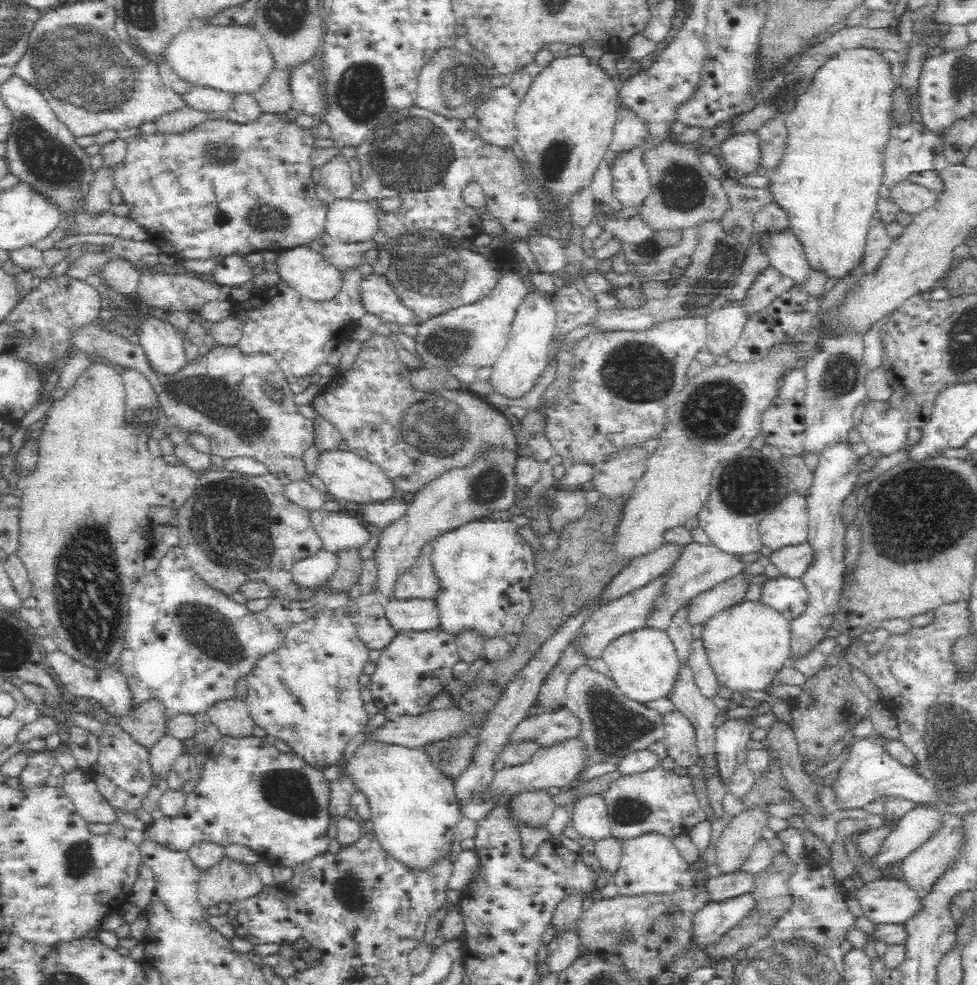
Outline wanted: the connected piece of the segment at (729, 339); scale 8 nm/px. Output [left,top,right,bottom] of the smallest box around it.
[705,304,747,356]

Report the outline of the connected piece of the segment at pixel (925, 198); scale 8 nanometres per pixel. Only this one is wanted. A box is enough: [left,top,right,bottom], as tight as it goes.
[887,179,936,215]

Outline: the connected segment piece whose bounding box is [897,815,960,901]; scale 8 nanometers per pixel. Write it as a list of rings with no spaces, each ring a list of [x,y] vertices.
[[[945,815],[941,824],[938,831],[935,831],[926,842],[916,847],[897,865],[899,871],[897,874],[898,881],[908,887],[918,897],[919,901],[930,890],[932,884],[936,882],[936,878],[946,870],[946,866],[952,862],[952,858],[956,854],[956,844],[960,840],[960,829],[956,829],[956,826],[960,824],[958,816]]]

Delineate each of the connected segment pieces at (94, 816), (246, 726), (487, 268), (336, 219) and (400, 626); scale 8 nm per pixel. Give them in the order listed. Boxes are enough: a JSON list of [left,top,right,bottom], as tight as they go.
[[61,770,118,824],[206,699,255,738],[383,230,498,326],[325,197,376,243],[384,600,439,632]]

